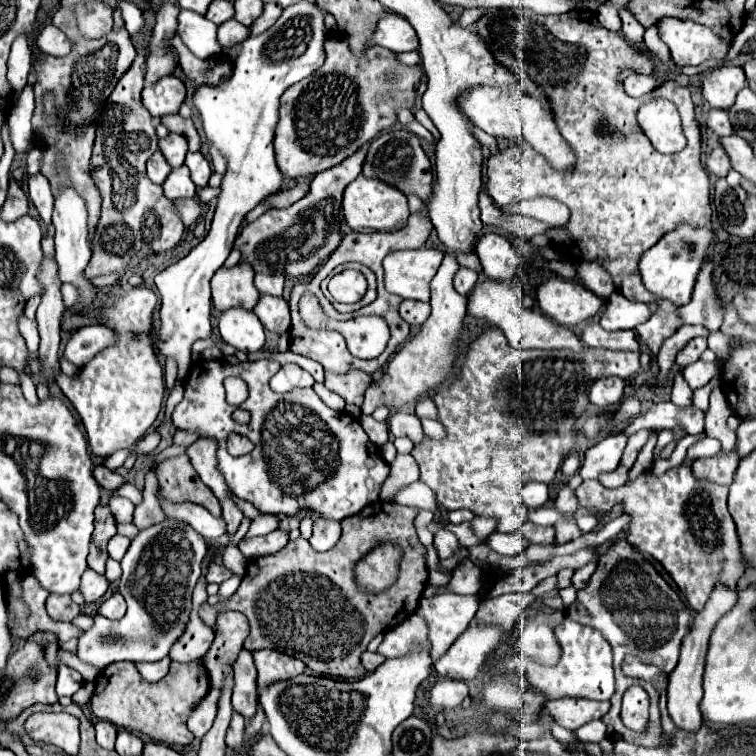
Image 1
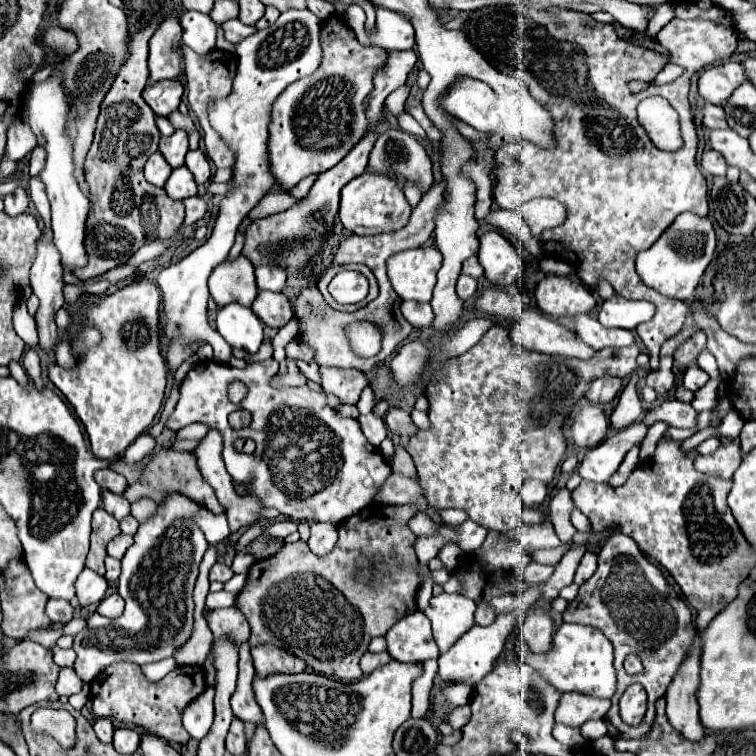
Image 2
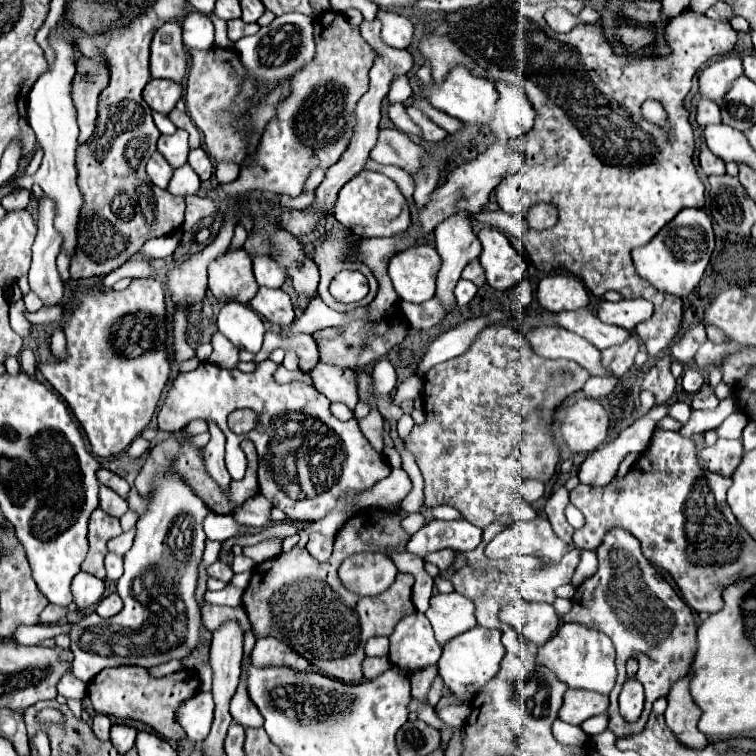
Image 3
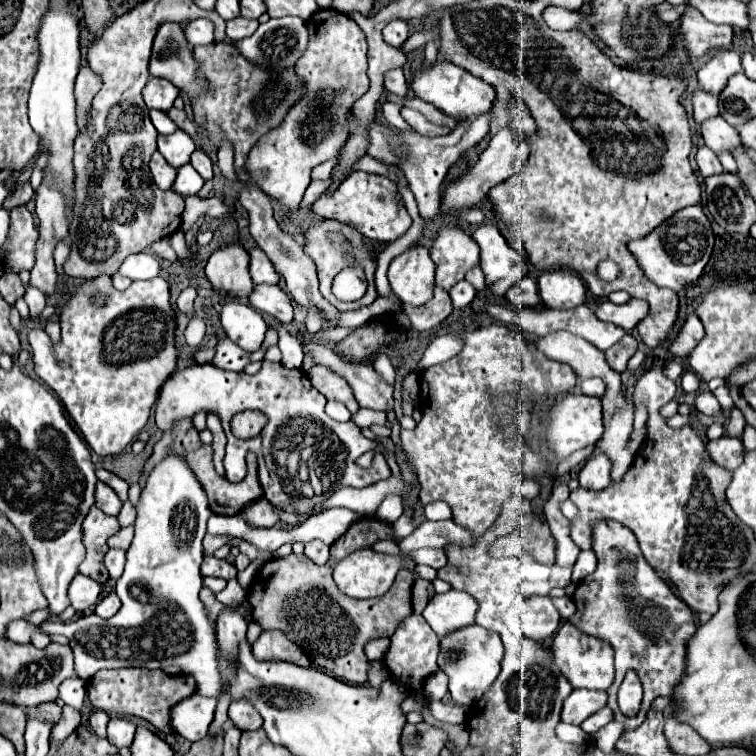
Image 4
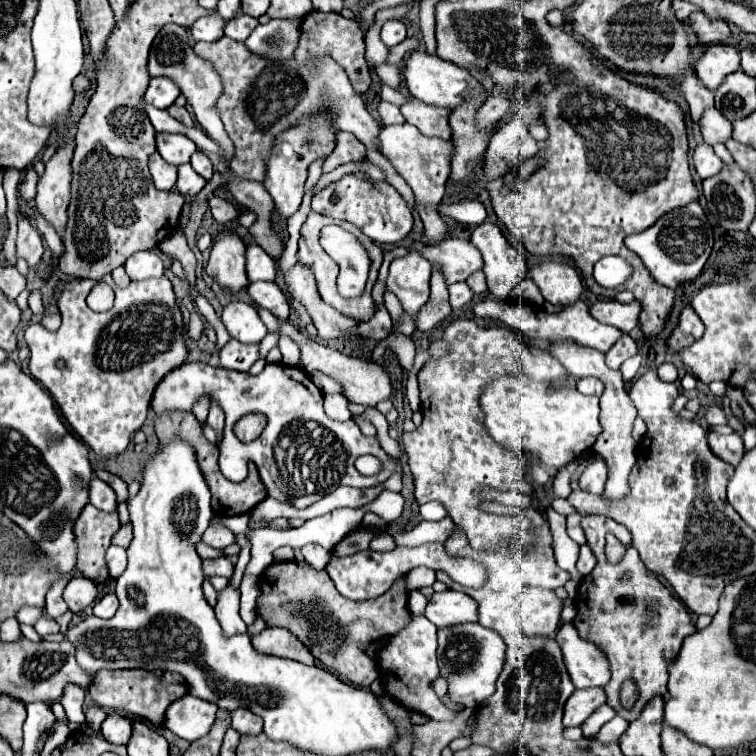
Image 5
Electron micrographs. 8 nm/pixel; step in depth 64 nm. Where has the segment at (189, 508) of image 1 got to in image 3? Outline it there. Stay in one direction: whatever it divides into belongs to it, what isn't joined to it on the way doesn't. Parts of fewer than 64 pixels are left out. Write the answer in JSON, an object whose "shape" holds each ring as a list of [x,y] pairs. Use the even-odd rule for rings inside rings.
{"shape":[[[210,512],[204,520],[204,532],[208,536],[208,540],[226,540],[236,536],[240,530],[240,526],[236,524],[236,520],[232,520],[232,516],[220,516]]]}

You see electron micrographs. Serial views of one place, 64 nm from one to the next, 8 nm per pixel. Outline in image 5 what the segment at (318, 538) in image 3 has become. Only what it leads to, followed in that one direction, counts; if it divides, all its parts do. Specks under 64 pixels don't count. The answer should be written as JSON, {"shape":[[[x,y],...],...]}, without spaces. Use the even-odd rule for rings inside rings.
{"shape":[[[306,544],[306,546],[302,548],[302,556],[304,556],[304,560],[306,560],[310,566],[314,566],[316,570],[322,570],[322,568],[328,564],[328,560],[332,558],[332,554],[330,554],[326,548],[318,546],[318,544]]]}

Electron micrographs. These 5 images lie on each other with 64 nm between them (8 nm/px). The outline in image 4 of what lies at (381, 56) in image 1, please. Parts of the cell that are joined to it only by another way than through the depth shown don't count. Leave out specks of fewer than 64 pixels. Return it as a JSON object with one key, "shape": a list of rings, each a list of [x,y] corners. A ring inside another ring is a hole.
{"shape":[[[318,10],[310,20],[308,20],[308,30],[310,30],[310,42],[306,54],[298,60],[296,64],[296,74],[304,80],[304,100],[298,100],[290,110],[284,120],[272,128],[272,132],[264,134],[258,144],[250,150],[248,160],[246,160],[246,174],[252,186],[258,186],[262,192],[268,196],[274,196],[282,200],[284,206],[288,208],[298,208],[304,190],[310,184],[310,170],[326,160],[332,160],[338,156],[340,148],[344,146],[350,128],[348,128],[348,116],[352,110],[352,104],[364,96],[368,90],[368,58],[366,58],[366,40],[358,24],[348,18],[342,12],[336,10]]]}

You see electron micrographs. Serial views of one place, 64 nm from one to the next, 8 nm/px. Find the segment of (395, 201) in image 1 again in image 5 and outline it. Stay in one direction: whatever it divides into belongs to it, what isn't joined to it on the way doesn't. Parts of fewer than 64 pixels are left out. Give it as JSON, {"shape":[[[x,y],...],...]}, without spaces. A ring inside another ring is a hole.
{"shape":[[[348,174],[318,192],[312,198],[312,210],[328,218],[352,222],[378,244],[398,244],[412,230],[412,212],[408,210],[402,196],[390,184],[368,180],[364,174]]]}

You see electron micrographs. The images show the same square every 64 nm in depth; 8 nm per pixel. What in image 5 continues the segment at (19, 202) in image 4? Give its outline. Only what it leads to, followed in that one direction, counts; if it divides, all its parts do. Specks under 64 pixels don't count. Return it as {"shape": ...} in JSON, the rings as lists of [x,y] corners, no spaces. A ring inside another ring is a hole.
{"shape":[[[28,168],[26,176],[24,176],[24,182],[20,182],[20,186],[18,186],[20,196],[24,200],[32,200],[36,196],[36,184],[38,184],[38,174],[34,172],[34,168]]]}

